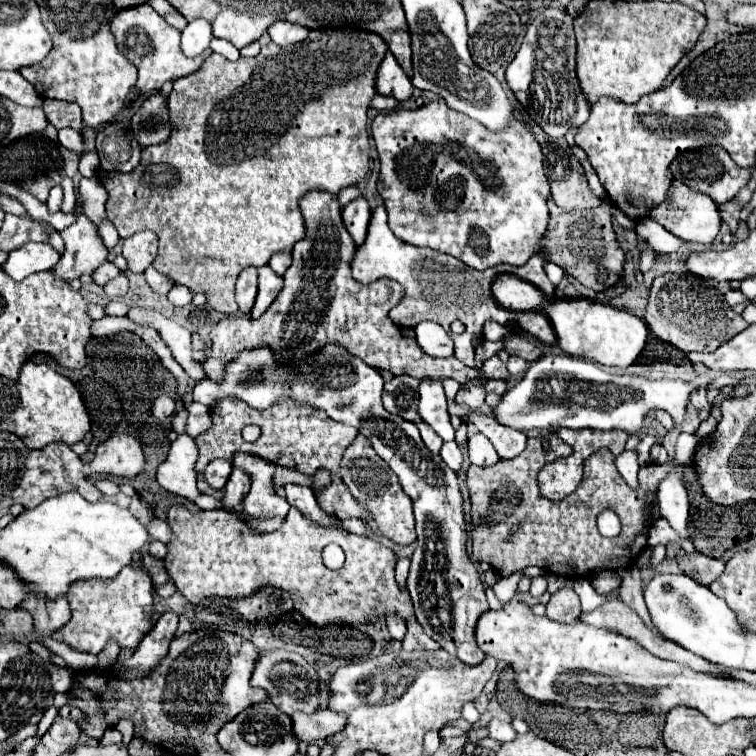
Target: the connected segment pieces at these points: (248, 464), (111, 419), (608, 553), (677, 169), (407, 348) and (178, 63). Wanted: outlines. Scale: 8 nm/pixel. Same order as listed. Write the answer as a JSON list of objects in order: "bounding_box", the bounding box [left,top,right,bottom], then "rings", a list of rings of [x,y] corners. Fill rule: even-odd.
[{"bounding_box":[233,451,291,517],"rings":[[[237,451],[233,465],[251,475],[251,491],[243,499],[243,509],[249,517],[275,517],[275,515],[285,517],[287,515],[291,505],[287,503],[287,499],[279,497],[271,489],[274,464]]]},{"bounding_box":[33,331,177,505],"rings":[[[123,331],[115,337],[101,337],[101,339],[93,337],[91,343],[87,343],[87,363],[83,369],[71,371],[59,367],[59,363],[51,355],[43,355],[43,353],[33,355],[33,361],[47,363],[55,371],[67,375],[77,385],[91,417],[91,433],[93,433],[93,443],[89,447],[91,451],[115,433],[133,435],[141,443],[147,463],[143,473],[139,473],[139,481],[133,481],[133,487],[151,505],[155,505],[155,497],[159,501],[159,495],[155,491],[161,489],[155,483],[155,469],[159,463],[167,459],[169,445],[171,445],[167,435],[171,431],[171,425],[169,421],[159,421],[157,417],[153,417],[151,413],[153,395],[165,395],[169,387],[173,387],[173,391],[177,389],[177,379],[161,365],[161,359],[155,355],[155,351],[139,335],[131,331]]]},{"bounding_box":[465,433,693,579],"rings":[[[553,433],[549,437],[549,449],[543,449],[541,439],[531,437],[531,439],[527,439],[527,447],[519,457],[501,459],[499,463],[491,465],[491,467],[471,465],[465,471],[467,487],[469,487],[469,499],[471,499],[471,517],[473,517],[471,539],[473,539],[473,559],[475,561],[489,563],[499,573],[499,577],[509,577],[517,571],[527,569],[527,567],[539,567],[539,569],[545,569],[545,573],[553,573],[553,575],[559,575],[565,579],[577,579],[577,577],[593,575],[607,561],[621,559],[621,555],[625,559],[625,563],[631,563],[647,547],[647,535],[649,535],[649,521],[645,517],[647,515],[645,513],[647,511],[647,497],[655,495],[655,491],[659,489],[659,483],[669,475],[669,471],[677,471],[681,481],[685,483],[685,477],[683,477],[685,469],[693,469],[693,455],[683,465],[679,465],[675,461],[667,461],[663,465],[661,463],[649,463],[649,465],[639,469],[639,489],[631,491],[615,467],[615,455],[607,447],[601,447],[599,451],[595,451],[585,461],[583,479],[581,479],[579,487],[575,489],[575,493],[571,493],[563,501],[551,501],[551,499],[541,497],[541,493],[537,489],[537,471],[545,463],[551,463],[557,457],[563,457],[569,453],[571,453],[571,447],[567,443],[563,443],[563,439],[559,439],[557,433]],[[603,509],[613,509],[621,519],[621,533],[613,539],[605,539],[597,531],[595,517]]]},{"bounding_box":[671,147,751,205],"rings":[[[701,147],[701,149],[685,151],[671,163],[671,173],[677,181],[685,183],[687,187],[709,195],[717,205],[731,201],[751,179],[751,167],[735,165],[729,153],[721,147]]]},{"bounding_box":[203,191,479,383],"rings":[[[311,191],[299,201],[299,207],[307,223],[307,235],[293,247],[293,263],[283,275],[283,291],[259,319],[225,317],[213,327],[213,347],[203,363],[207,377],[219,379],[223,367],[243,349],[269,345],[279,359],[293,361],[315,353],[325,343],[341,343],[351,355],[357,355],[371,367],[387,369],[393,375],[411,375],[419,381],[455,379],[465,383],[479,377],[477,369],[463,365],[455,357],[439,359],[423,355],[415,339],[401,335],[399,327],[391,323],[387,315],[403,297],[399,283],[379,279],[371,285],[363,285],[351,277],[351,259],[357,245],[341,221],[341,207],[335,195]]]},{"bounding_box":[111,3,211,95],"rings":[[[147,3],[131,9],[119,11],[113,21],[111,21],[111,33],[115,35],[119,51],[137,65],[139,69],[139,79],[137,79],[137,89],[141,95],[149,95],[151,91],[159,91],[167,79],[179,79],[185,75],[195,73],[203,61],[211,55],[211,49],[203,51],[197,57],[187,57],[181,51],[181,33],[175,31],[161,15],[157,15],[155,9],[151,9]]]}]

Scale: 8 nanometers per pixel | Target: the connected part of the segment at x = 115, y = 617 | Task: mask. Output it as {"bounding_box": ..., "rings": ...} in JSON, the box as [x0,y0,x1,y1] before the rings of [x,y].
{"bounding_box":[55,565,155,653],"rings":[[[127,565],[115,579],[81,579],[71,583],[67,599],[71,605],[71,619],[55,635],[55,641],[69,645],[81,653],[101,653],[109,641],[117,641],[121,649],[135,649],[147,631],[153,629],[153,597],[155,589],[151,575],[139,567]]]}

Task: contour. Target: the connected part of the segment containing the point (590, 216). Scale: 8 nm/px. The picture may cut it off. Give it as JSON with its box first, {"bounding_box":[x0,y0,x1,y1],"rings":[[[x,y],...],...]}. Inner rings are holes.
{"bounding_box":[543,199,625,291],"rings":[[[549,199],[549,227],[543,239],[545,251],[549,251],[549,259],[565,269],[567,275],[575,277],[581,285],[593,291],[605,291],[615,285],[623,275],[625,253],[617,241],[613,231],[613,207],[609,201],[595,209],[573,209],[563,211]]]}

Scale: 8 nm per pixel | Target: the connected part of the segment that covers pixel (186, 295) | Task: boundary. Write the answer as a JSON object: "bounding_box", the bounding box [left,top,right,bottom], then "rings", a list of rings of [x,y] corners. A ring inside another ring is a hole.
{"bounding_box":[167,285,193,307],"rings":[[[175,285],[173,291],[167,295],[167,299],[169,299],[173,305],[183,307],[183,305],[189,305],[189,303],[191,303],[193,293],[191,293],[191,289],[187,289],[187,287],[183,287],[183,285]]]}

